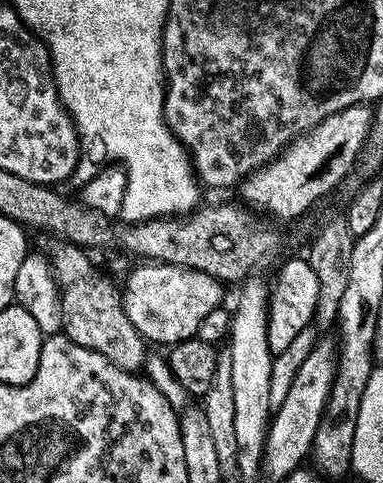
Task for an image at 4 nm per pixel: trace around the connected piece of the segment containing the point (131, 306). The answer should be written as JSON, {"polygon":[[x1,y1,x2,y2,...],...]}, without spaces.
{"polygon":[[147,261,142,265,144,267,133,268,131,276,124,283,121,283,123,309,129,317,129,321,133,323,133,329,137,329,137,333,141,333,144,341,151,345,154,343,174,345,186,339,196,338,201,320,207,314,213,313,213,309,217,309,224,302,224,284,220,283,218,279,209,277,209,273,201,273,184,267,174,267,168,263]]}

